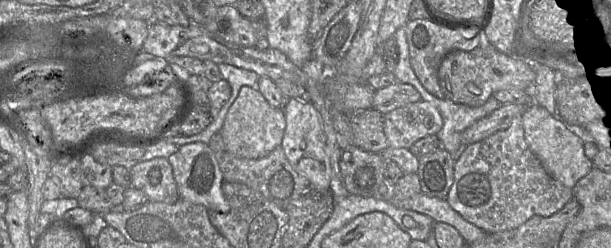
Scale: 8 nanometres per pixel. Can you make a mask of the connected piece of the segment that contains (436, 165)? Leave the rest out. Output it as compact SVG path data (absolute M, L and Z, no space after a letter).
M441 147L420 157L417 175L421 193L446 199L454 182L454 165L452 156Z

